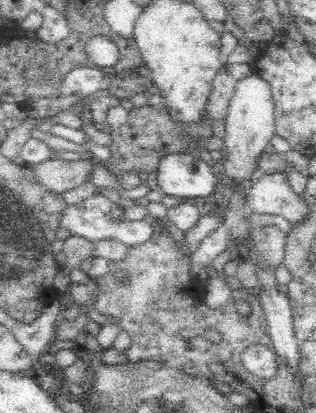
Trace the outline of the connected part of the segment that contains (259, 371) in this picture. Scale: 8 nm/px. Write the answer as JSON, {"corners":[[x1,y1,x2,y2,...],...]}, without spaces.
{"corners":[[264,344,248,345,241,355,241,364,250,374,260,379,272,379,277,374,275,350]]}

